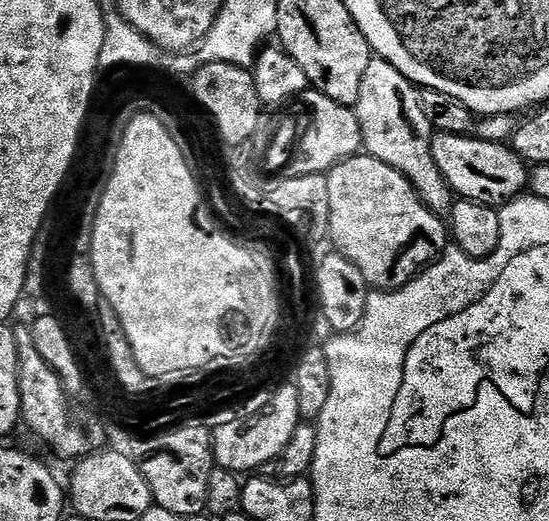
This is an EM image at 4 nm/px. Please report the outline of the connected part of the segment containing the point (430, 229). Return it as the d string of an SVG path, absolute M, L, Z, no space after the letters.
M352 155L327 172L330 189L328 234L339 254L345 255L366 277L369 288L396 291L426 270L450 247L445 220L420 200L398 169L390 169L373 155Z

